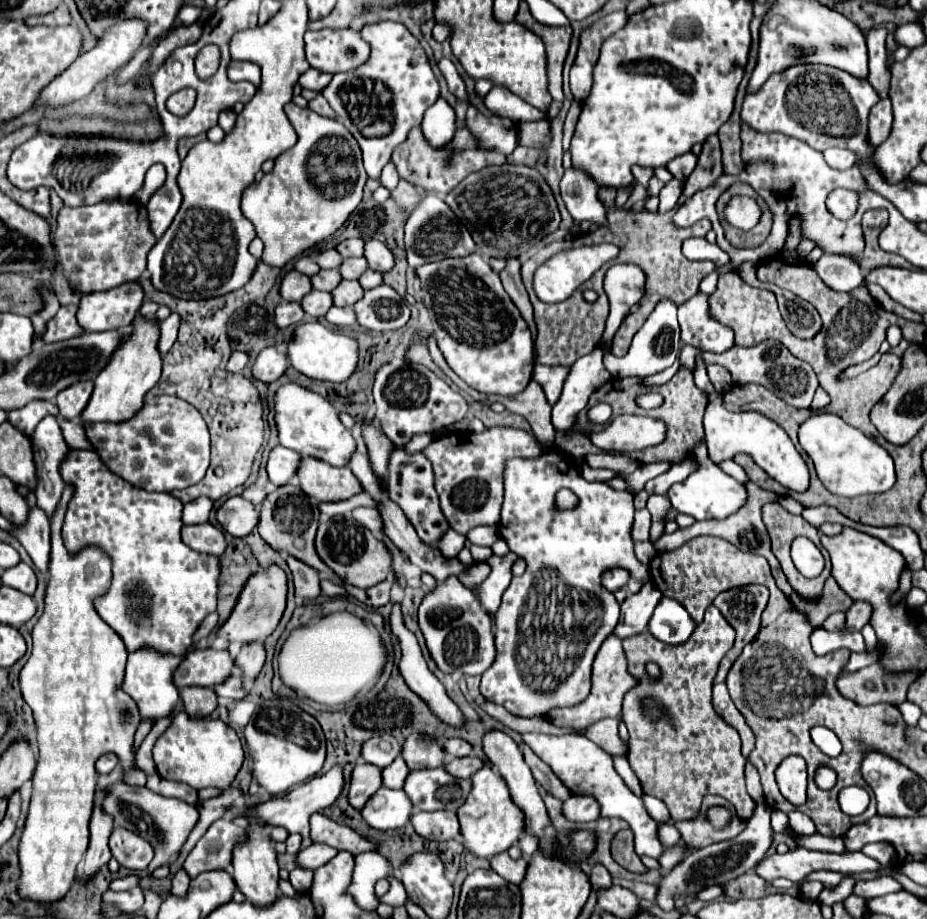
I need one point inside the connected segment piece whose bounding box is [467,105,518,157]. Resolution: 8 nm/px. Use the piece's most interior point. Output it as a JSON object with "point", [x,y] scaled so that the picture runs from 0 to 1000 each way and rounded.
{"point":[533,145]}

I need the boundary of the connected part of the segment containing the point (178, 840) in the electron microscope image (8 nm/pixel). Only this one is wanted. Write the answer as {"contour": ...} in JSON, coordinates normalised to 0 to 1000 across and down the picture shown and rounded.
{"contour":[[[133,850],[120,852],[113,859],[111,882],[122,889],[124,898],[141,902],[143,906],[152,909],[167,922],[167,935],[161,941],[163,948],[178,939],[184,939],[193,930],[197,917],[202,915],[206,902],[210,900],[215,891],[213,880],[195,869],[182,869],[182,867],[161,861],[159,856],[141,856],[139,852],[133,852]]]}

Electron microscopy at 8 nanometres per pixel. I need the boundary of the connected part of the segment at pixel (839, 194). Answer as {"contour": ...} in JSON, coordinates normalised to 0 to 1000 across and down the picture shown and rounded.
{"contour":[[[901,206],[892,214],[892,225],[901,236],[918,238],[922,234],[922,230],[924,230],[924,210],[912,208],[912,206]]]}

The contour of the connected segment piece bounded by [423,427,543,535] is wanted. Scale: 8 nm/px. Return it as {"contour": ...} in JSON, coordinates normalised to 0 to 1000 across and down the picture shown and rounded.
{"contour":[[[528,465],[517,473],[504,469],[482,471],[465,480],[456,493],[467,504],[469,532],[487,576],[504,582],[510,573],[538,569],[543,547],[543,504],[551,497],[579,497],[586,493],[586,486],[564,467]]]}

